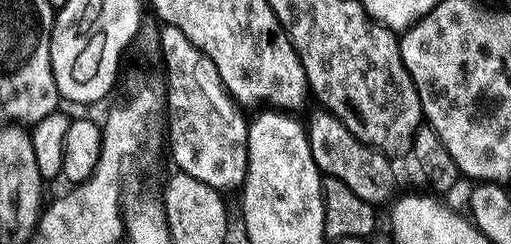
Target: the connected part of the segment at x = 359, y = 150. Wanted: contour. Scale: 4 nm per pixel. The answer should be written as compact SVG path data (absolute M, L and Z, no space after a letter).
M320 110L317 113L312 121L307 121L306 131L310 154L314 154L314 162L320 167L321 173L338 178L338 182L346 182L346 186L350 186L350 190L354 190L358 198L370 202L373 206L384 203L387 205L397 195L393 161L384 153L377 152L375 148L354 138L354 134L350 134L350 130L346 130L346 126L342 126L339 118L331 112Z

